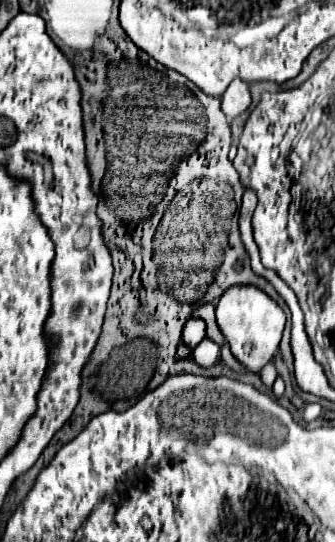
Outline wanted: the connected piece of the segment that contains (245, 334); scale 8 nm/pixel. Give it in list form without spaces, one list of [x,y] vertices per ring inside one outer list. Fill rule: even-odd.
[[[235,285],[227,289],[217,301],[217,323],[219,323],[223,337],[227,339],[231,347],[233,357],[239,363],[243,363],[251,373],[259,373],[279,349],[286,324],[286,315],[273,299],[269,299],[257,287]]]

